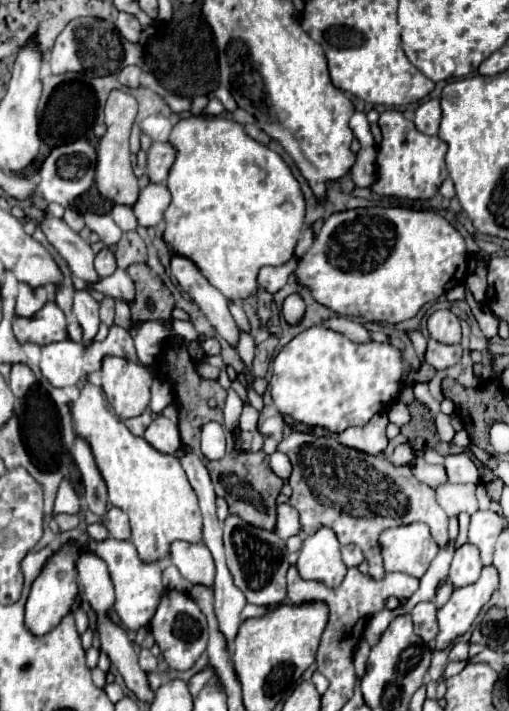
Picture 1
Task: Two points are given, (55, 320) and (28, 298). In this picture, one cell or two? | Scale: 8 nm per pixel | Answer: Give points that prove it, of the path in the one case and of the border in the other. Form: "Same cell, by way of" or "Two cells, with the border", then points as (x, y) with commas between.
Two cells, with the border (16, 316), (32, 317), (35, 313), (37, 313), (37, 311), (39, 311), (39, 309), (43, 308), (43, 305), (46, 305), (50, 300)

